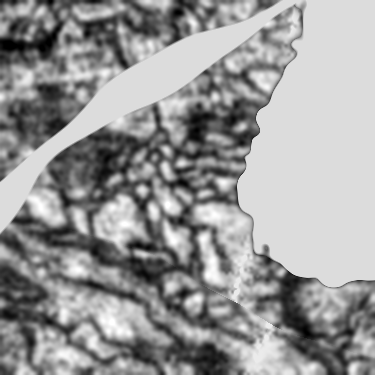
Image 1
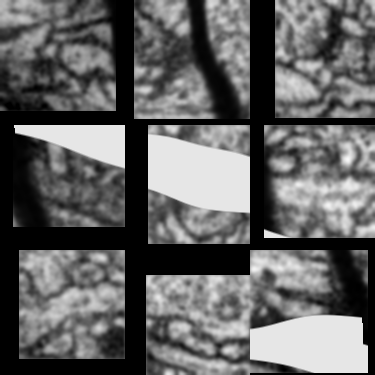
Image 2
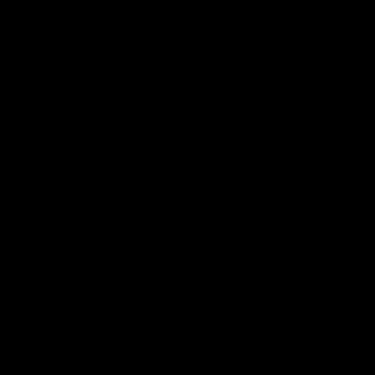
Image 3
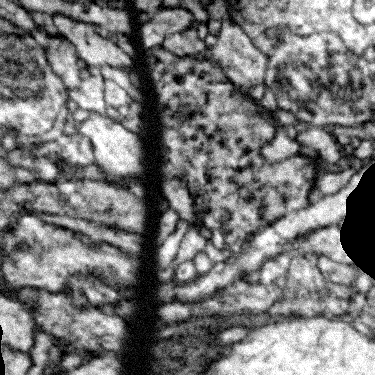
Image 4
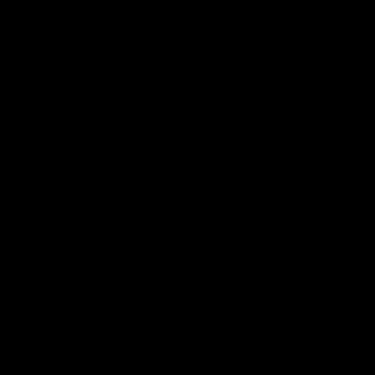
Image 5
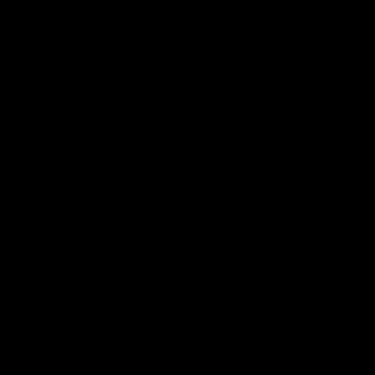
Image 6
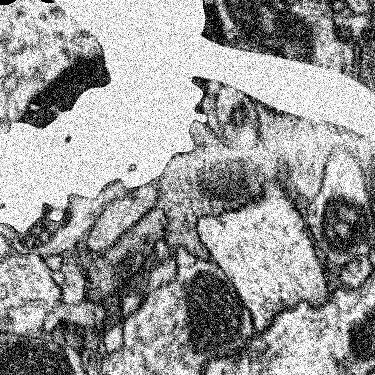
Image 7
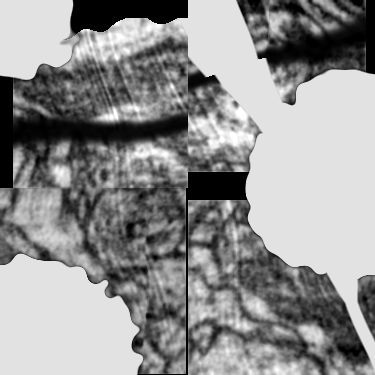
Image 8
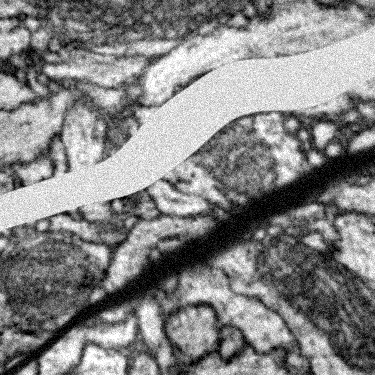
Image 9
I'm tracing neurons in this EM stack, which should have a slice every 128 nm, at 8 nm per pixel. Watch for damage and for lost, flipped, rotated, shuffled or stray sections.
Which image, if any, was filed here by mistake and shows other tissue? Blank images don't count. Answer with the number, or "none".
7

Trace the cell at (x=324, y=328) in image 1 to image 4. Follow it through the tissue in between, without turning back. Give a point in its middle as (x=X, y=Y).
(x=308, y=295)

